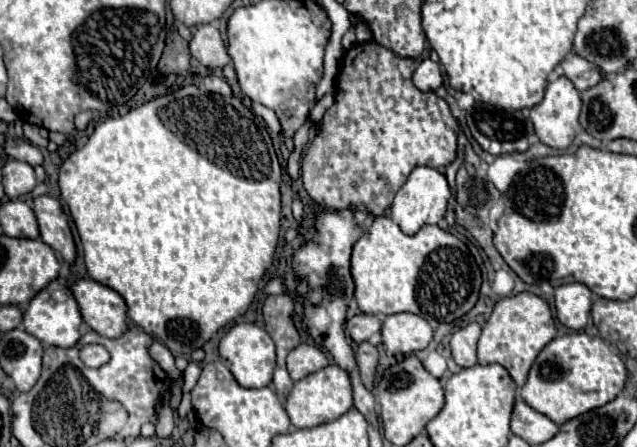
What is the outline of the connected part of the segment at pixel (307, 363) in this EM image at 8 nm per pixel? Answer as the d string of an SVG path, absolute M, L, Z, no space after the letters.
M300 343L296 349L288 353L286 365L288 365L290 377L298 381L310 373L316 373L318 369L324 369L328 365L328 357L320 347L310 343Z

